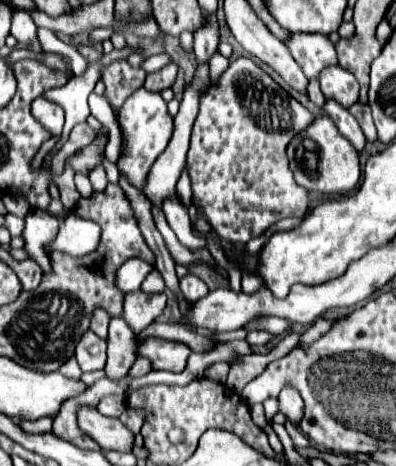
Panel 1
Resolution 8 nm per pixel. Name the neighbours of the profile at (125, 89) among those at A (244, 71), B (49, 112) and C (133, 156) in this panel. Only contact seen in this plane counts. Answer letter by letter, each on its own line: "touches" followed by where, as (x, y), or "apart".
A: apart
B: apart
C: touches (126, 98)

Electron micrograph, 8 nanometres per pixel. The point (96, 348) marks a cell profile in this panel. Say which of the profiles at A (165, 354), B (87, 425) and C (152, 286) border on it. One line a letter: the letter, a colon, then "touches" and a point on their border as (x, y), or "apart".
A: apart
B: apart
C: apart

